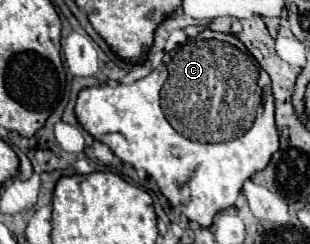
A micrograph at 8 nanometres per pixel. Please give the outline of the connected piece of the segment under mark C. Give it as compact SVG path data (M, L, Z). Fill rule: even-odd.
M205 29L195 39L197 41L186 41L176 51L172 61L168 63L168 69L166 63L160 63L150 75L130 85L118 82L111 85L109 80L98 87L82 89L74 111L78 123L96 141L108 145L120 161L132 165L134 169L144 169L158 183L160 191L168 197L172 207L176 207L184 217L188 217L188 221L196 221L202 227L210 227L218 211L236 203L244 181L268 165L272 153L278 149L278 131L272 92L264 95L262 89L270 90L270 77L259 67L243 43L235 35L210 29Z

